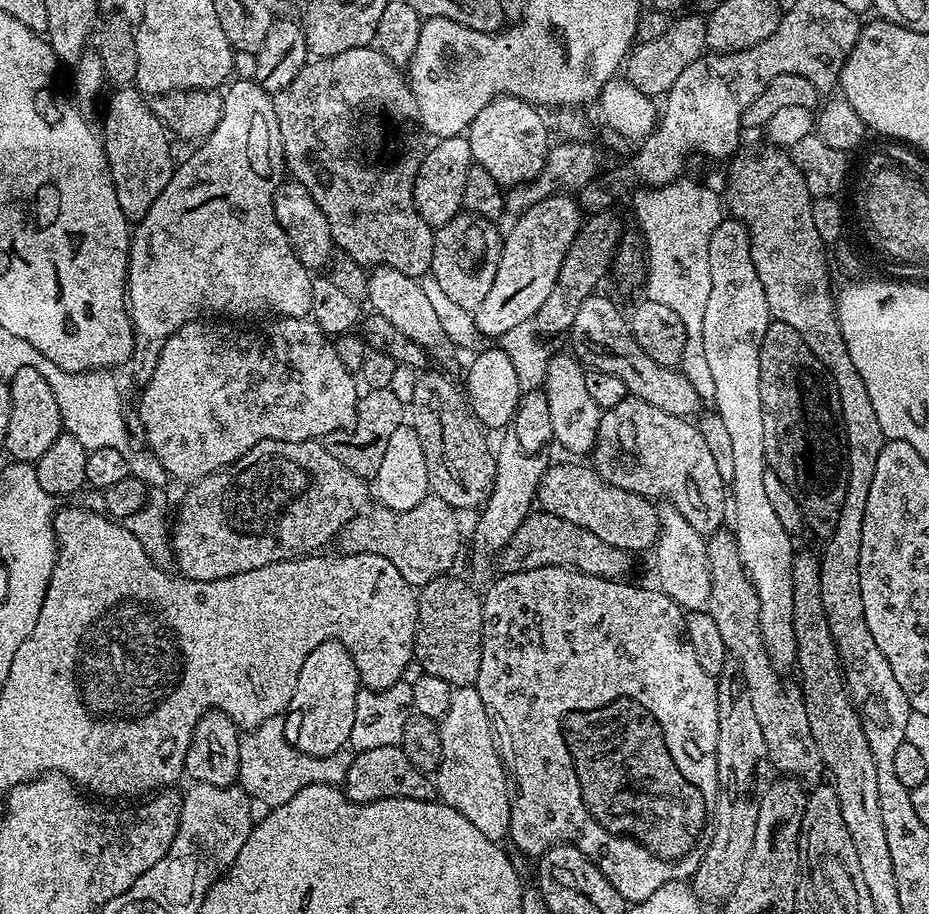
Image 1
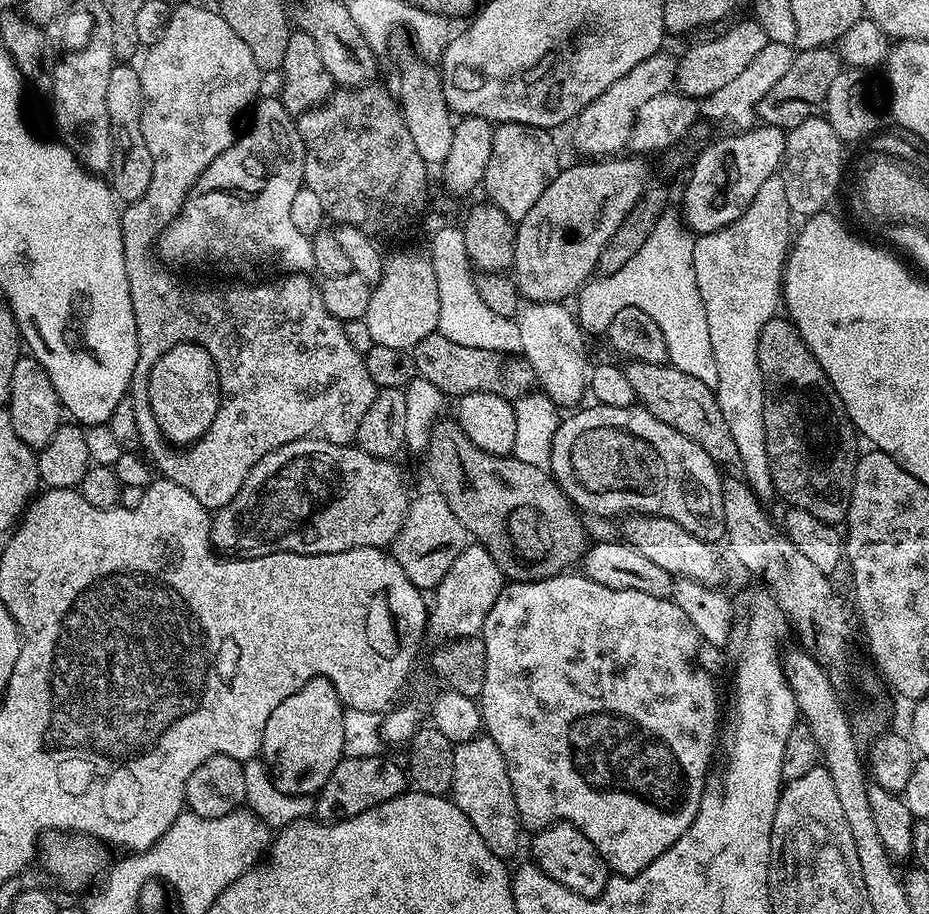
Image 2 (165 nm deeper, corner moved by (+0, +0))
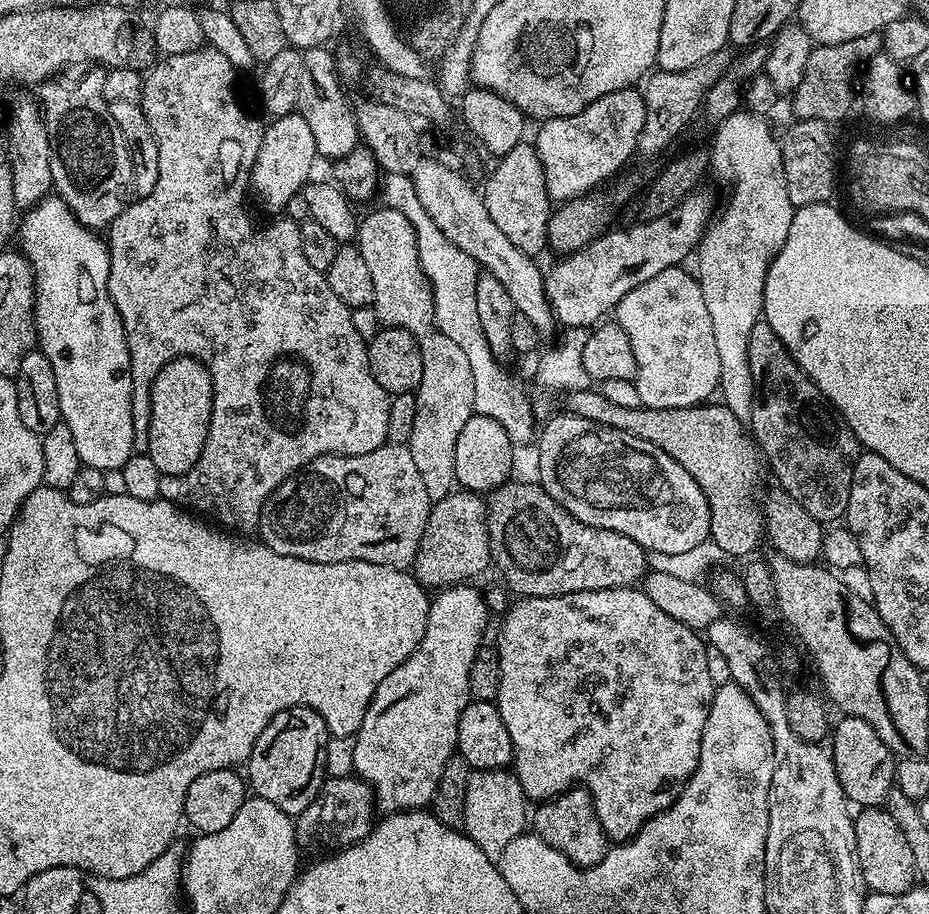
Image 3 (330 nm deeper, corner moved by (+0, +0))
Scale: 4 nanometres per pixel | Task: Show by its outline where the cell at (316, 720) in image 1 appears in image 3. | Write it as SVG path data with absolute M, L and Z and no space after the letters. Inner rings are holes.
M287 708L258 734L254 750L246 761L246 780L255 795L274 802L287 816L298 817L320 792L326 773L326 746L329 742L326 722L312 708Z

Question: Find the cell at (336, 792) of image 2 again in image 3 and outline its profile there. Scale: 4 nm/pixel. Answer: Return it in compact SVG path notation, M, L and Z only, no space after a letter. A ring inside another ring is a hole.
M353 774L325 779L314 802L310 802L310 806L306 806L306 810L302 810L302 814L295 817L296 847L304 854L331 854L358 843L374 827L372 808L374 812L372 787L359 776Z

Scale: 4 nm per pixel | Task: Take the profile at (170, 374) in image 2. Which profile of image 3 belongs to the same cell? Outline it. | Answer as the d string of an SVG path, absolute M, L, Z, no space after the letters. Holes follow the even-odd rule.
M179 356L162 368L151 384L151 416L146 455L165 476L184 476L205 448L213 414L213 380L209 370L192 356Z

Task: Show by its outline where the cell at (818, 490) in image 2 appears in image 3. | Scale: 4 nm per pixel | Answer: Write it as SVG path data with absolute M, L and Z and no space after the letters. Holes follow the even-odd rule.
M763 318L750 330L748 365L756 383L750 432L780 483L779 491L790 494L815 520L839 521L848 511L850 482L862 451L860 441Z

